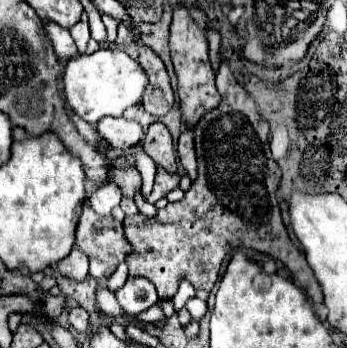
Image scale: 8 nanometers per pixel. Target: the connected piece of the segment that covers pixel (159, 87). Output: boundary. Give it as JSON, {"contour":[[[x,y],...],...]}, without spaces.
{"contour":[[[137,42],[137,46],[139,46],[139,64],[147,70],[149,76],[149,86],[143,94],[141,104],[151,116],[165,116],[175,104],[167,70],[163,62],[157,58],[157,54],[153,54],[147,46],[143,46],[141,42]]]}

